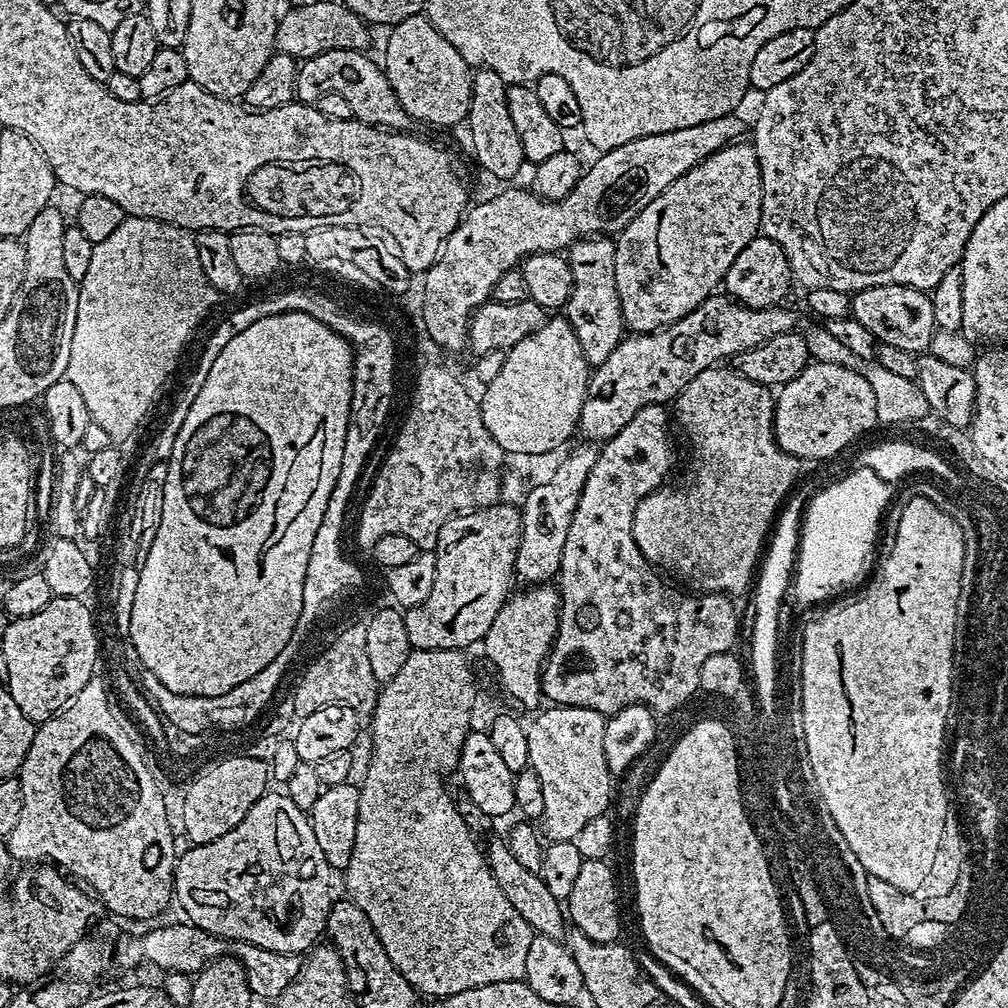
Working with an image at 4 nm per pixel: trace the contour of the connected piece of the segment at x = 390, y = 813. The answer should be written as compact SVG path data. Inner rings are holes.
M439 648L425 652L409 651L401 669L394 674L392 680L387 681L379 689L374 700L376 709L372 712L372 761L369 762L368 769L364 772L364 784L359 785L357 826L354 830L352 852L349 854L348 865L342 870L344 888L348 891L345 892L347 899L352 900L365 912L366 918L370 920L370 924L374 928L374 934L378 936L379 942L386 950L387 957L421 997L432 995L432 998L443 998L462 994L462 990L470 990L494 982L523 980L526 974L526 954L530 950L530 942L534 935L526 918L522 918L522 914L518 914L518 910L514 910L514 906L510 906L506 894L502 894L502 886L498 886L498 882L490 870L487 855L482 851L481 845L480 848L476 845L476 840L472 837L472 832L468 829L463 814L456 809L451 794L444 789L444 775L447 772L455 773L457 771L464 739L468 737L468 733L473 727L474 710L468 706L468 682L474 678L474 672L468 669L468 660L464 656L467 655L463 651L451 648ZM420 968L422 971L428 972L425 974L424 980L420 977Z

